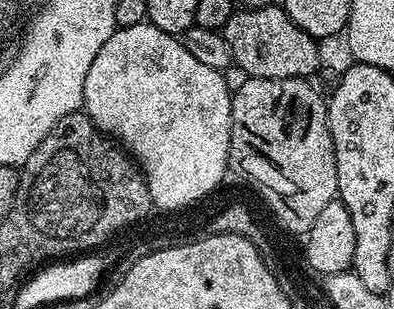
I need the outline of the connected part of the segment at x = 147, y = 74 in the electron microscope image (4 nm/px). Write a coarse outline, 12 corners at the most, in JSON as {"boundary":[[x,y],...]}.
{"boundary":[[145,21],[82,106],[162,207],[227,174],[232,91]]}

